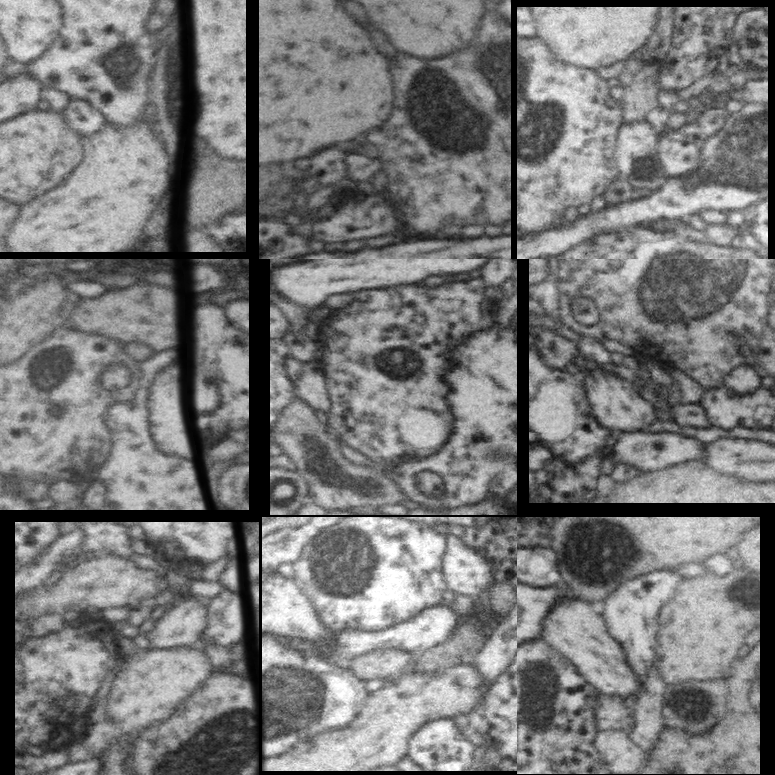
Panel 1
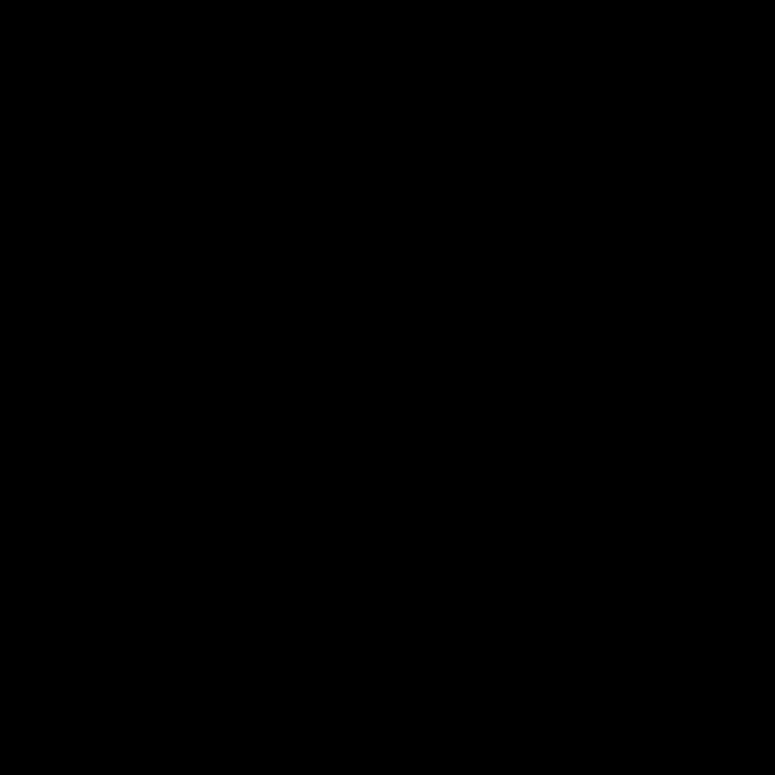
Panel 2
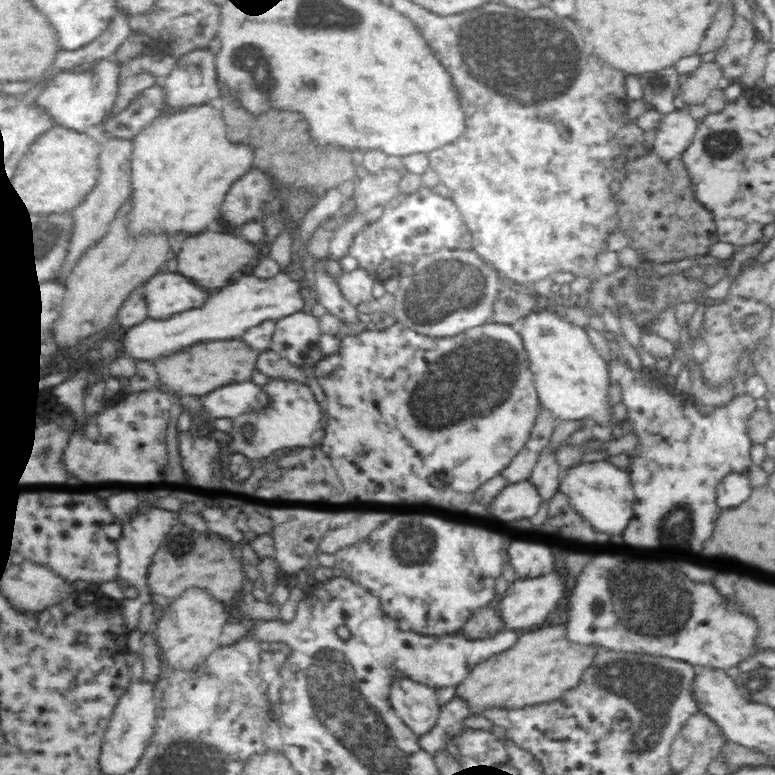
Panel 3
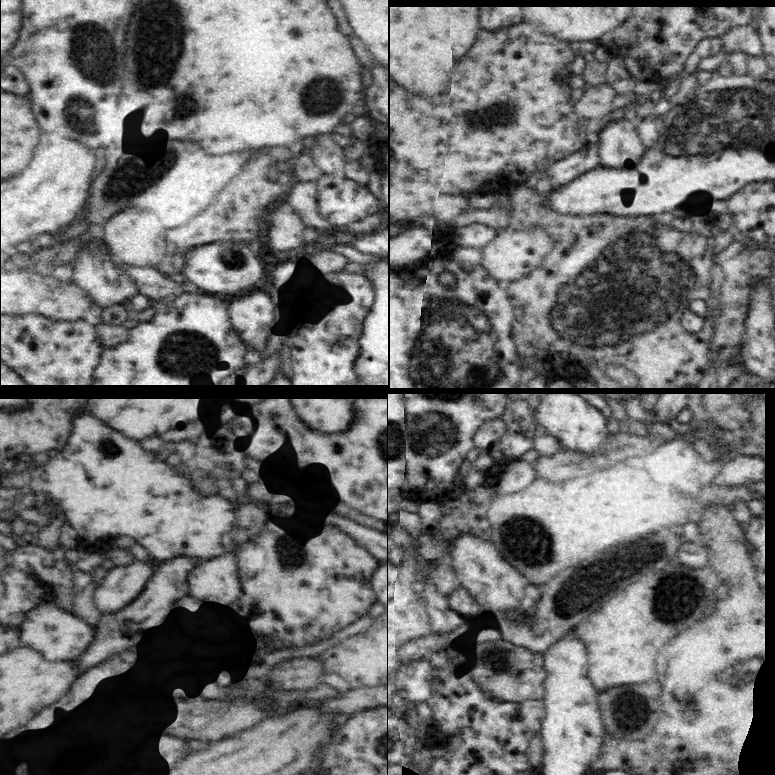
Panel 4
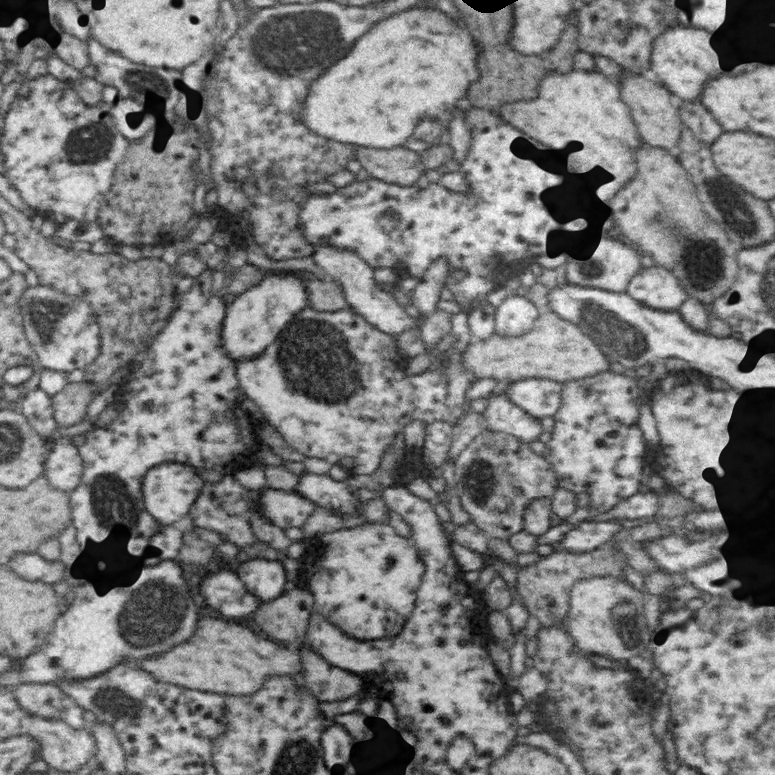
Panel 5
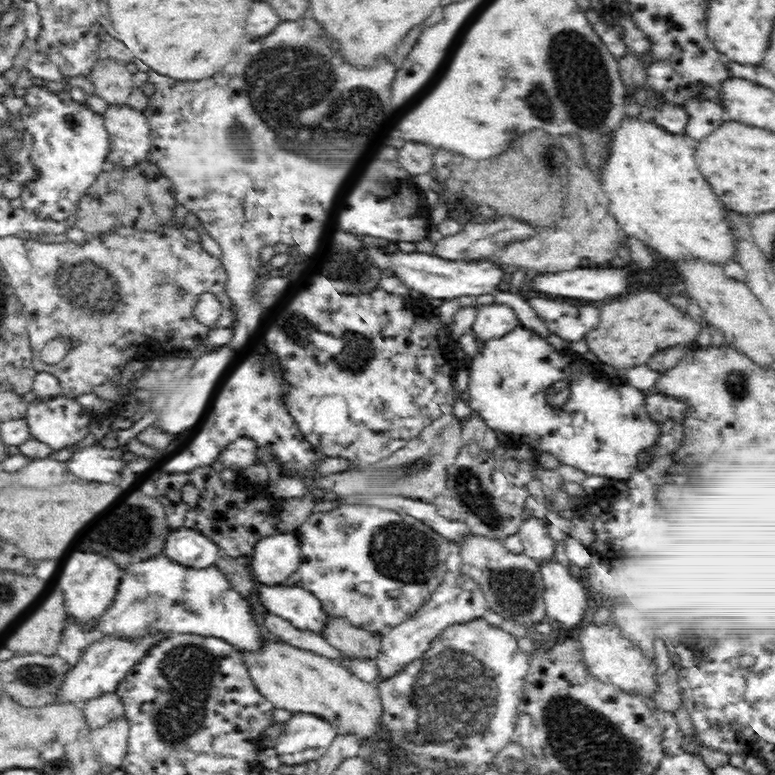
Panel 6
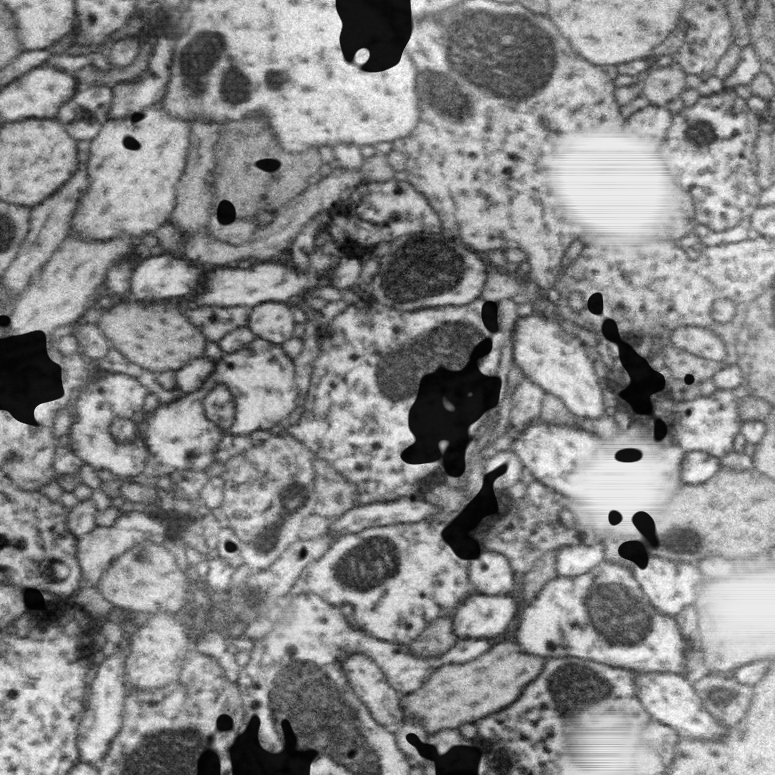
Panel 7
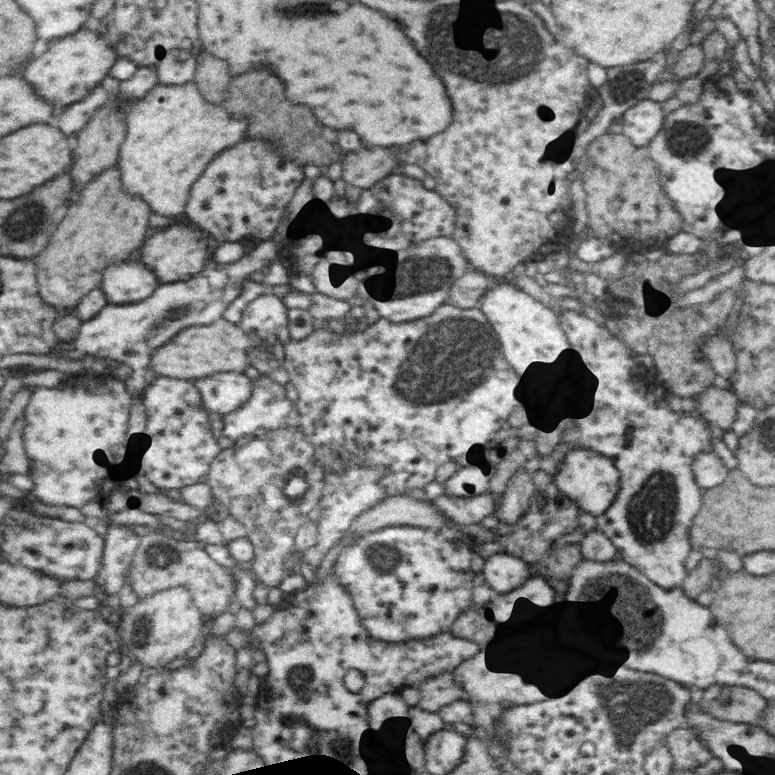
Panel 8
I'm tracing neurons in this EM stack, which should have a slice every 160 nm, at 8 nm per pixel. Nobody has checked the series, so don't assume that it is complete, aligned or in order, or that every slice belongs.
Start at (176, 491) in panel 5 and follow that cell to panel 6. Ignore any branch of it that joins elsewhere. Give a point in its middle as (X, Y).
(248, 398)

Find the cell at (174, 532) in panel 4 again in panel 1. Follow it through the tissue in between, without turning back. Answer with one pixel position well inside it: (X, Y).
(161, 499)

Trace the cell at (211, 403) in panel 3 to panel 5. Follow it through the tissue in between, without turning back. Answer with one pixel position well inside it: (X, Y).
(541, 398)

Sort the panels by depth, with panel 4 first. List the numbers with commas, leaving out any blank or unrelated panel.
4, 1, 6, 7, 3, 8, 5

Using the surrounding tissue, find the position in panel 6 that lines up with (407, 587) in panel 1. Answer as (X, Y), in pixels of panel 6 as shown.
(343, 576)

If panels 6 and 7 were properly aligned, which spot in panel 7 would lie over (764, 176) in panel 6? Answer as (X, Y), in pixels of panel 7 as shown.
(13, 171)

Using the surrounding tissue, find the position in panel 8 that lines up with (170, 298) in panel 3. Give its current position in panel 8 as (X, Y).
(143, 282)

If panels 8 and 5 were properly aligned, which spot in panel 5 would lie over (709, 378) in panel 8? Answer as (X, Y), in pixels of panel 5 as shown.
(65, 378)

